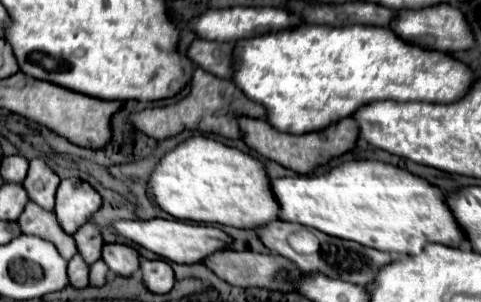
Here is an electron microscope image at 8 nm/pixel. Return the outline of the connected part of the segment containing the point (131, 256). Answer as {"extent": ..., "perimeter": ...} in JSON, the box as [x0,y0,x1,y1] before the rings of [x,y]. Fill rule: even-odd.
{"extent":[102,243,140,275],"perimeter":[[[122,243],[104,245],[102,259],[118,275],[132,275],[140,269],[140,255],[130,245],[122,245]]]}

